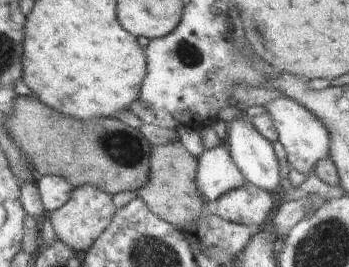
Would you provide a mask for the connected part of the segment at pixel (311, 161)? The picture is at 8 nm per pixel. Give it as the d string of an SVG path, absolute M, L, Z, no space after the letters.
M285 95L271 100L264 108L276 129L278 140L287 153L291 168L309 177L311 172L316 171L317 162L330 155L331 140L328 129L325 129L322 121L315 117L313 112Z

